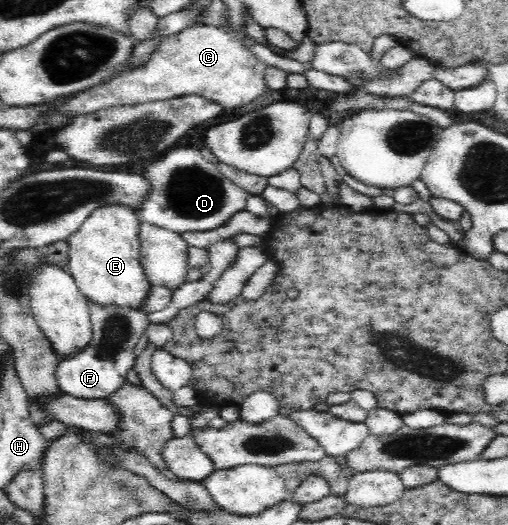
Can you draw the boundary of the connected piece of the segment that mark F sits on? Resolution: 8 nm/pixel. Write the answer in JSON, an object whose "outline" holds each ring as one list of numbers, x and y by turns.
{"outline":[[89,304,94,339,88,349,59,362,57,382,64,394,76,399,108,399,127,382,126,375,136,367,136,343,145,333,149,320,145,312,98,308]]}

